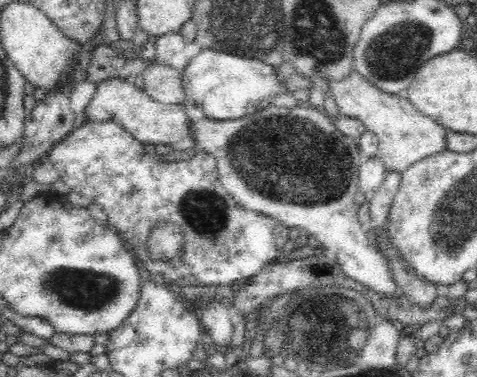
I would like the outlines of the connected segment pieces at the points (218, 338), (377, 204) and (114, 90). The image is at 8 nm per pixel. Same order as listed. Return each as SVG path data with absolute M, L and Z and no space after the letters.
M211 301L206 306L206 310L200 311L199 314L202 328L207 331L209 340L217 345L229 345L235 327L231 323L231 315L227 306Z
M388 170L376 195L369 201L370 226L383 226L389 218L392 202L398 193L401 174Z
M109 78L98 82L84 110L86 121L118 123L142 144L168 144L172 150L196 150L192 123L181 104L165 105L150 99L144 90L134 87L132 79Z

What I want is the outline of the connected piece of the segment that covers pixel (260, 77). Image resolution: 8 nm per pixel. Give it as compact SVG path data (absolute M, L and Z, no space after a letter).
M203 48L188 60L181 73L185 100L212 120L234 120L263 111L281 94L288 93L277 69L255 58Z

